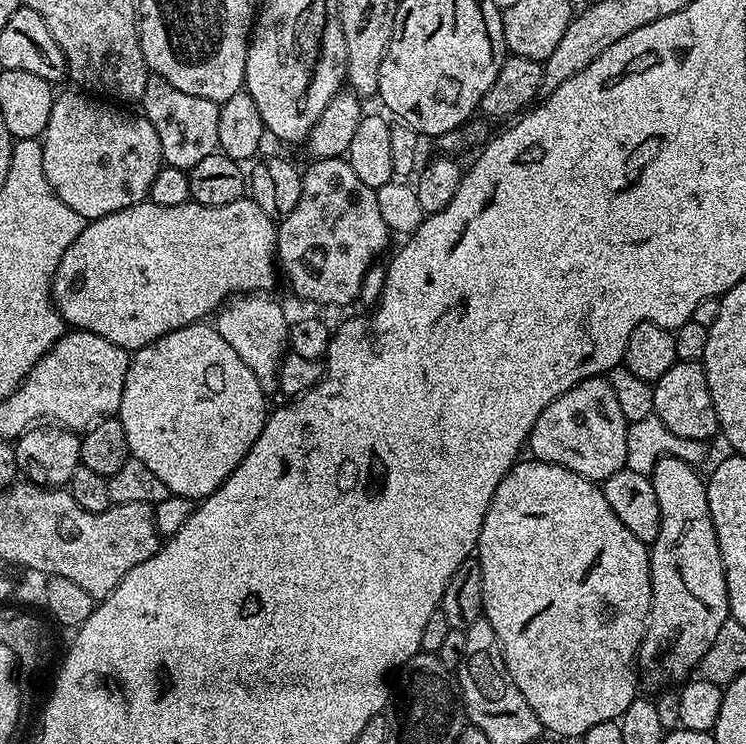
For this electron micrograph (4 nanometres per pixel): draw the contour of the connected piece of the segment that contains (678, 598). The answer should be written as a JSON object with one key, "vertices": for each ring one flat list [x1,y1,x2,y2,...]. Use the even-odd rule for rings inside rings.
{"vertices":[[664,456,651,470,654,495,658,497,660,529,658,538,650,546,650,567,652,569,652,605,648,611,648,622,644,626,644,641,638,653,638,672,648,684,672,686,675,680,684,682,699,669,700,659,710,650,718,630,730,619,728,611,728,587,724,577,724,563,710,518,710,502,705,477,699,476,691,464,682,458]]}

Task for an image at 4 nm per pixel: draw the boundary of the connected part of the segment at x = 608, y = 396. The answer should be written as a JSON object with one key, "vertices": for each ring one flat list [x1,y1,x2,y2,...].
{"vertices":[[592,376,589,380,578,382,566,394,558,394,542,414,534,422,532,432,526,441,526,448,535,459,547,464,557,464,566,470,574,470,574,474,582,474,588,480,602,482,610,478,618,470,626,467,626,434,629,420,622,414,618,406,618,398,614,395,611,379,604,376]]}

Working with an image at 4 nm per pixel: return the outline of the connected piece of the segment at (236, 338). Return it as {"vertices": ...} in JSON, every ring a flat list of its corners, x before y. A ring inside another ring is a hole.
{"vertices":[[236,294,224,301,220,305,214,316,214,327,218,334,222,334,222,338,226,338,226,342,237,352,238,358,242,358,242,362,246,362,246,366,250,366,250,370,254,374,254,378,258,378,258,382,263,386,265,393,272,394,277,391,276,375,280,369,280,361,286,355,288,348,288,325,290,316,284,313,284,308,276,300,271,300,268,294]]}

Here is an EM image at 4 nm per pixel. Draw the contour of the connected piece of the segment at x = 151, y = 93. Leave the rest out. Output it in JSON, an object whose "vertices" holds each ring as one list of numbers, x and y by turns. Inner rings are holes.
{"vertices":[[152,74,146,82,142,107,142,114,158,134,160,154,165,165,187,170,198,166,202,158,219,149,220,104,217,101,186,94,170,86,170,82,166,82,161,76]]}

